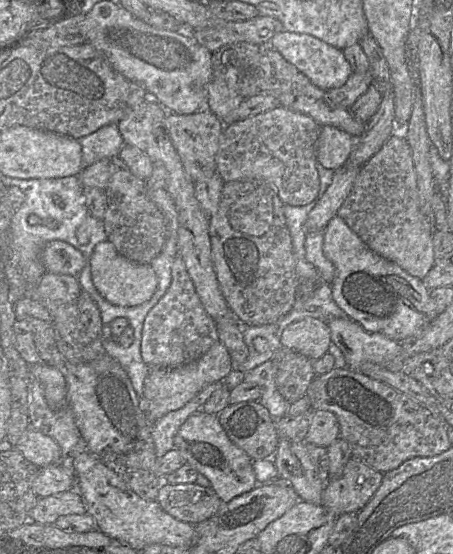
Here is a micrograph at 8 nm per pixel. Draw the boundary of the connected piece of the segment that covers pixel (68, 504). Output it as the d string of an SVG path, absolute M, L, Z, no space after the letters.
M77 489L39 498L29 512L29 520L37 524L54 524L65 515L87 513L87 506Z

